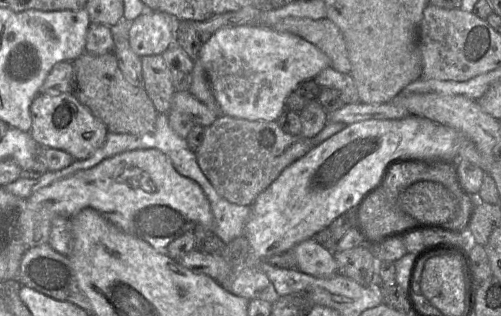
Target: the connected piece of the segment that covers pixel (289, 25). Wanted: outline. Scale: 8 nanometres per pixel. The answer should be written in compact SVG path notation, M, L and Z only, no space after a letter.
M287 17L270 26L273 30L294 34L325 53L331 66L343 74L350 74L351 63L340 29L329 19Z

